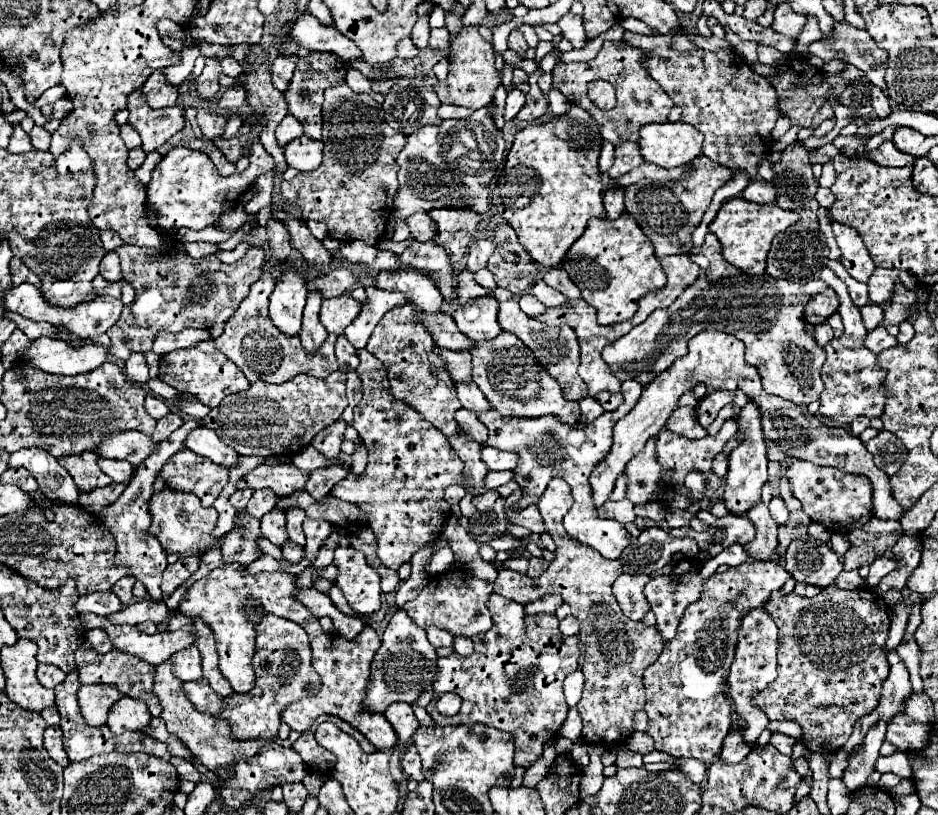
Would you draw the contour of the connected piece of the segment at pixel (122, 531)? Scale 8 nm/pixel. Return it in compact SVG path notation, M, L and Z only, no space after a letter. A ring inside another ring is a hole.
M190 419L186 421L180 429L176 429L172 433L172 437L166 437L160 445L158 445L158 451L152 453L144 463L138 465L138 471L136 471L136 477L132 479L132 483L124 489L124 493L118 497L116 503L112 503L110 507L102 509L100 511L100 519L102 523L106 525L106 529L114 535L116 539L116 559L114 559L114 565L118 567L128 567L130 573L140 579L146 589L148 589L148 595L152 601L162 601L162 591L160 591L160 581L162 581L162 571L166 569L168 561L168 553L162 549L160 541L156 541L156 537L150 537L148 533L148 525L150 525L150 517L148 517L148 499L152 497L154 489L154 479L156 479L156 473L162 469L162 465L168 461L170 455L178 453L184 449L184 435L188 435L196 425L200 425L196 419Z

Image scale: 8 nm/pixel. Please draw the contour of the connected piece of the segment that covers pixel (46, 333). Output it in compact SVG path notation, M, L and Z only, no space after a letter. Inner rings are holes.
M6 311L6 317L12 317L12 321L16 321L18 329L22 329L30 341L34 341L34 339L40 339L40 337L58 339L58 329L56 329L54 325L50 325L50 323L32 321L32 319L20 317L20 315L16 315L16 313L10 313L10 311Z

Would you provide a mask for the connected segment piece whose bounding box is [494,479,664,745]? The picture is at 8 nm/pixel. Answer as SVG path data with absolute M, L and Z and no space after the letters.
M554 479L548 483L546 491L538 499L538 509L544 517L544 525L548 527L548 533L556 541L556 559L550 563L550 567L540 577L530 578L510 569L498 571L498 577L494 581L494 593L504 595L516 603L532 603L544 595L558 593L562 599L572 607L572 615L582 621L582 631L578 639L584 645L584 667L582 673L586 677L584 693L576 709L582 715L584 729L582 737L588 743L600 743L600 745L624 745L628 735L632 735L634 725L634 713L644 709L644 685L642 675L648 665L660 655L660 649L664 647L664 641L654 625L644 625L642 621L630 621L622 615L620 605L616 603L612 595L612 583L622 573L620 561L604 559L598 551L576 545L568 533L564 533L562 517L572 507L572 491L566 485L566 481Z

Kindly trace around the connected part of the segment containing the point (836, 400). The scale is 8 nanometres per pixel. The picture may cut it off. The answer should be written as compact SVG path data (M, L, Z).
M824 267L820 273L820 279L834 289L834 293L840 299L838 313L842 315L844 334L826 343L826 363L822 365L822 381L824 381L824 391L820 395L820 415L828 417L840 425L850 425L856 417L864 415L864 417L880 417L884 413L884 405L888 395L892 395L886 387L884 387L884 379L886 379L886 371L878 367L878 355L872 353L870 349L864 347L864 337L866 328L863 325L860 311L856 307L846 291L846 285L828 269Z

